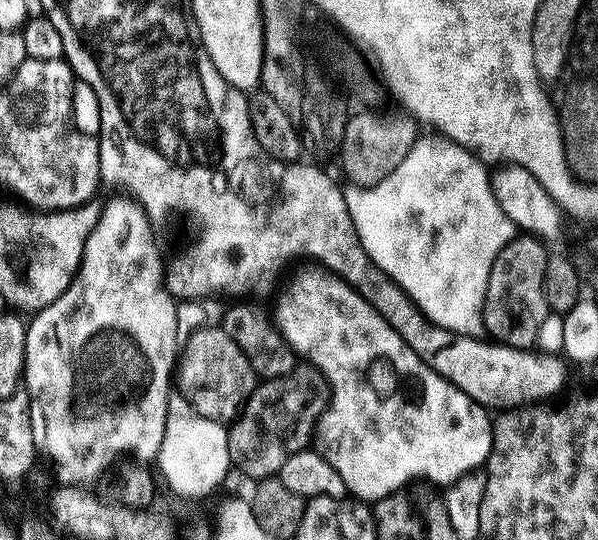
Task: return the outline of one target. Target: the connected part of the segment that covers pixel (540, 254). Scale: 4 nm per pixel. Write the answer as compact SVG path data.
M520 234L494 260L483 319L485 329L494 335L491 337L499 344L523 350L533 349L546 324L546 316L551 315L544 292L548 248L542 244L545 243L533 234Z

